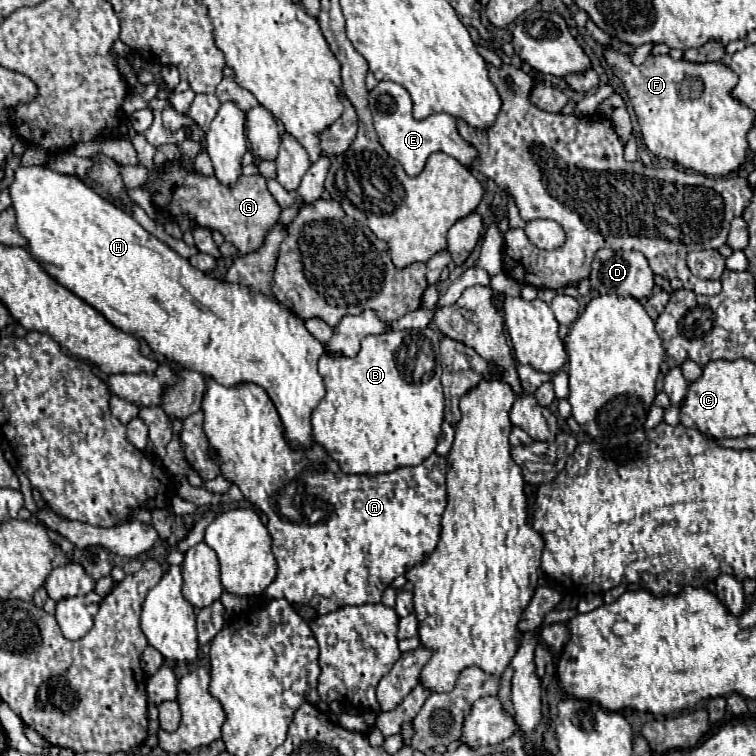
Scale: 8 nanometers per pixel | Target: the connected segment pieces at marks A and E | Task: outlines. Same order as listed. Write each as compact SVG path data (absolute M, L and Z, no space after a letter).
M210 380L204 392L202 412L204 432L210 446L216 450L222 476L230 484L236 484L244 500L268 518L272 554L280 570L278 578L266 588L268 598L308 604L318 614L326 614L344 604L376 604L382 598L382 590L390 588L394 578L422 564L430 552L434 552L440 538L442 510L446 510L446 458L432 454L420 466L398 468L380 476L346 474L324 446L316 442L306 448L292 448L284 436L284 426L272 400L264 388L256 384L226 388Z
M380 82L368 96L370 112L374 120L374 128L382 148L402 164L408 176L418 176L424 170L424 164L432 152L444 152L456 158L464 166L472 166L476 160L476 150L466 144L456 132L456 120L450 114L434 114L426 120L414 120L412 116L412 100L404 86L396 82Z

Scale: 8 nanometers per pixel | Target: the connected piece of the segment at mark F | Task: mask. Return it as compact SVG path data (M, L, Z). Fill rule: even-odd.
M604 46L604 58L606 64L612 68L614 76L618 78L618 82L622 84L622 88L626 90L640 126L642 144L652 154L656 154L658 158L678 162L684 168L708 176L726 176L744 162L748 150L746 134L754 122L754 112L732 96L732 88L736 86L738 76L726 64L722 62L696 64L688 60L674 60L670 56L648 54L644 64L636 66L632 64L632 52L622 54L612 46Z

